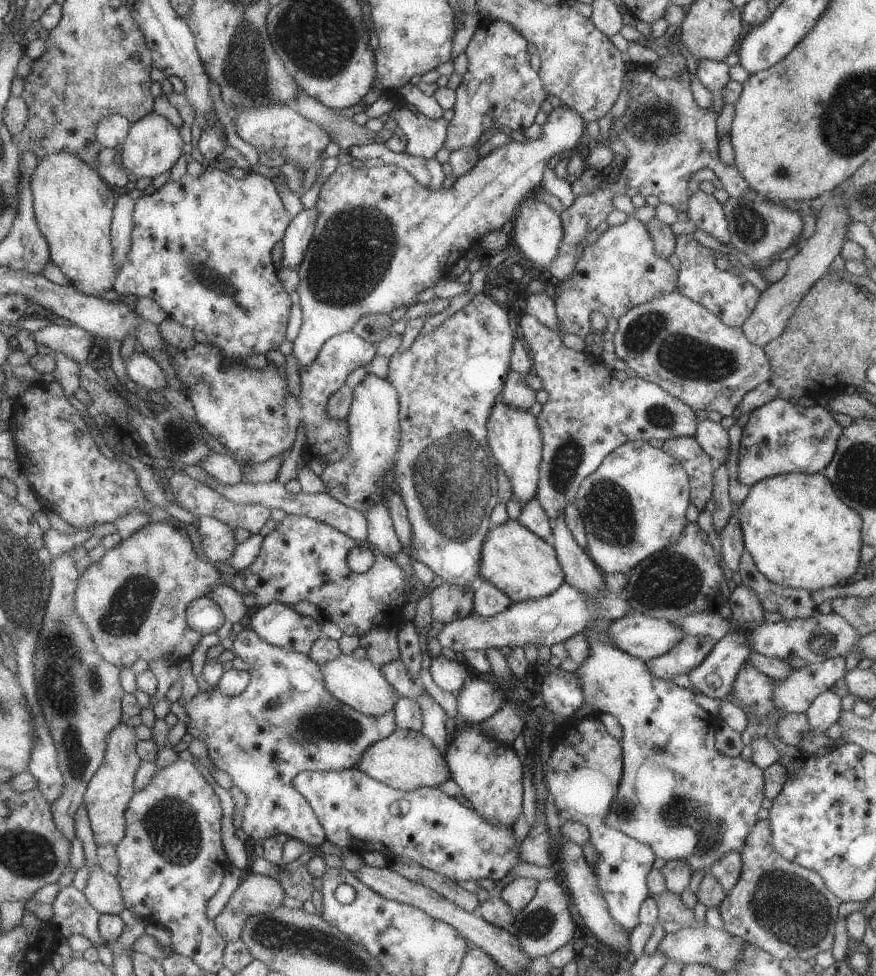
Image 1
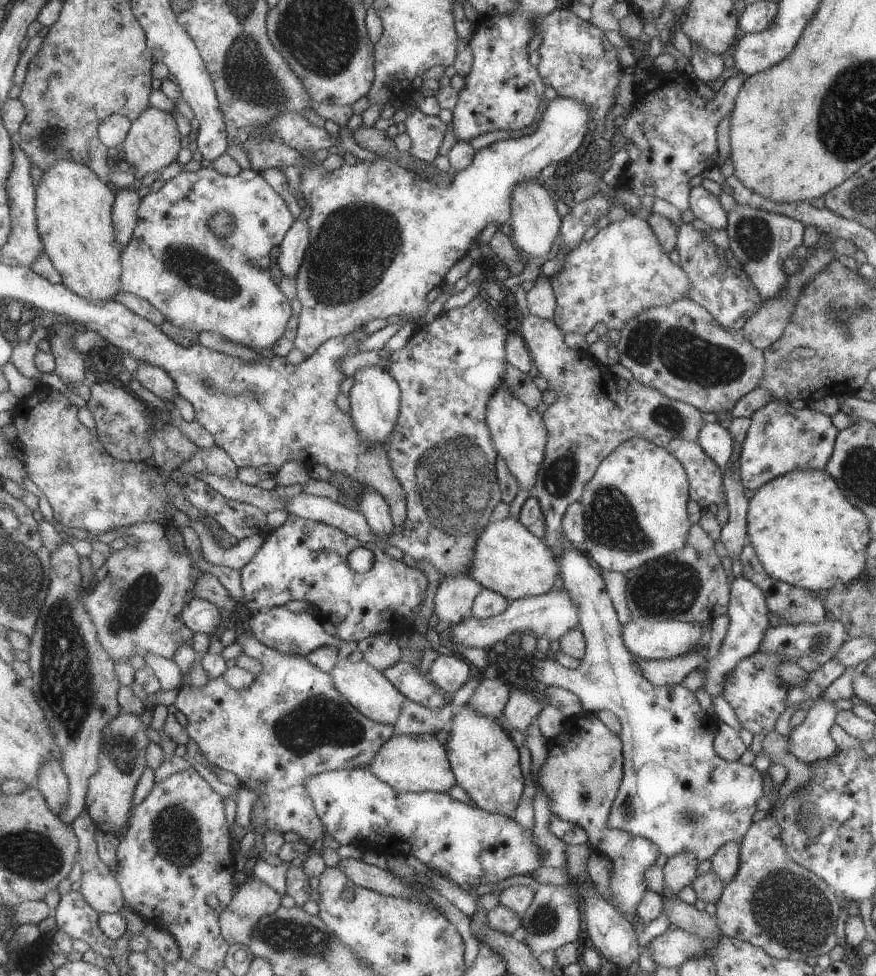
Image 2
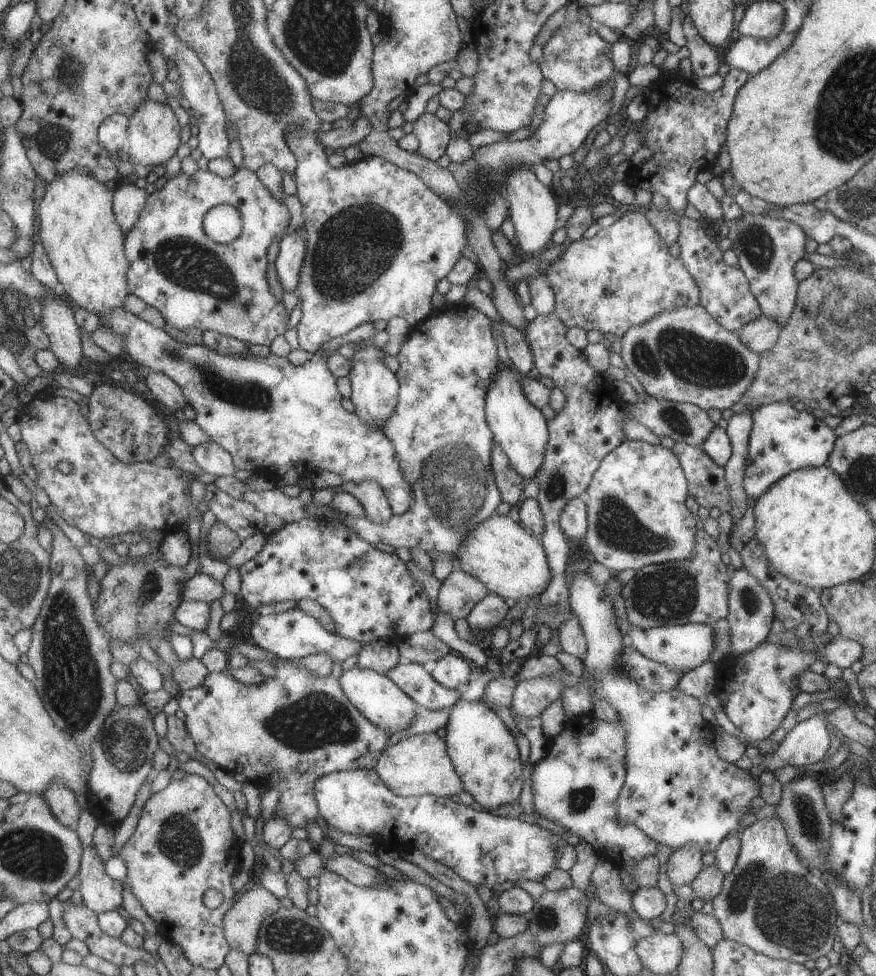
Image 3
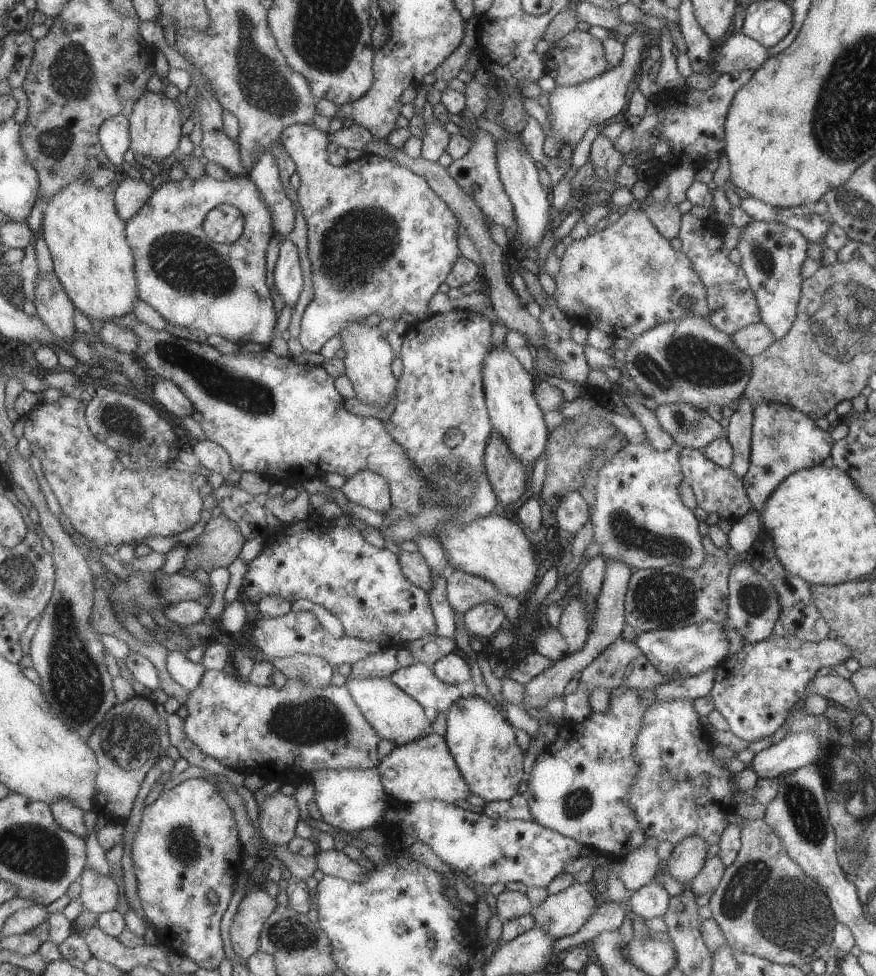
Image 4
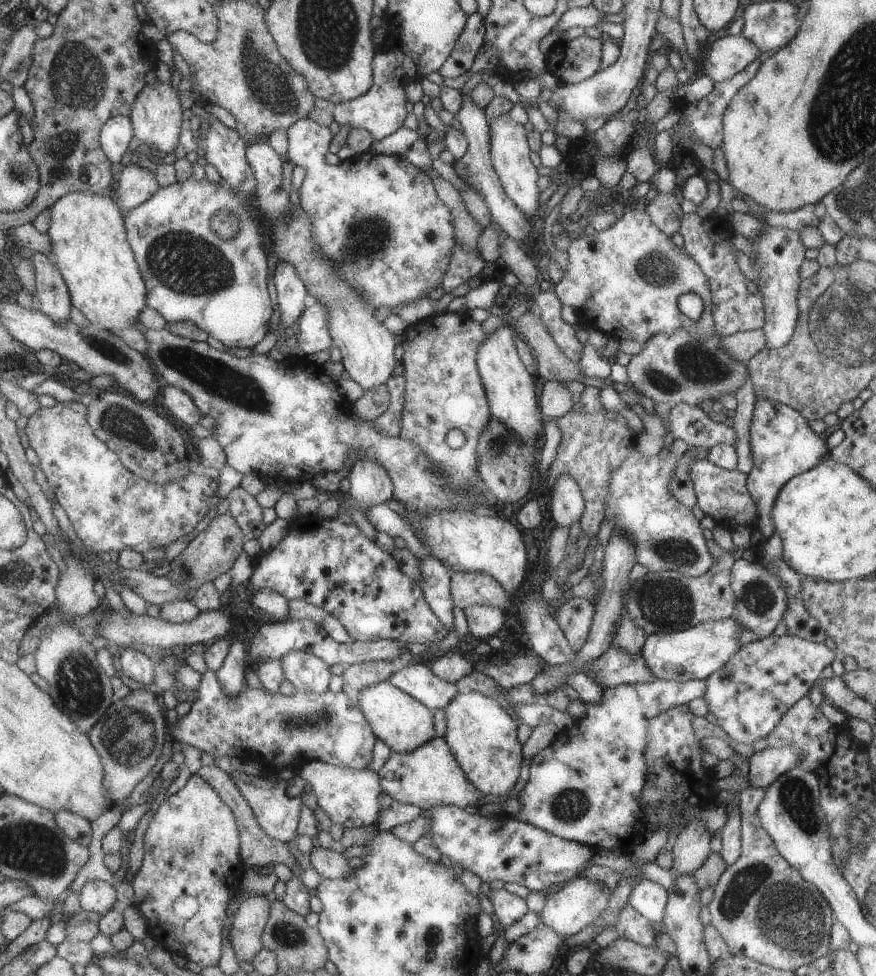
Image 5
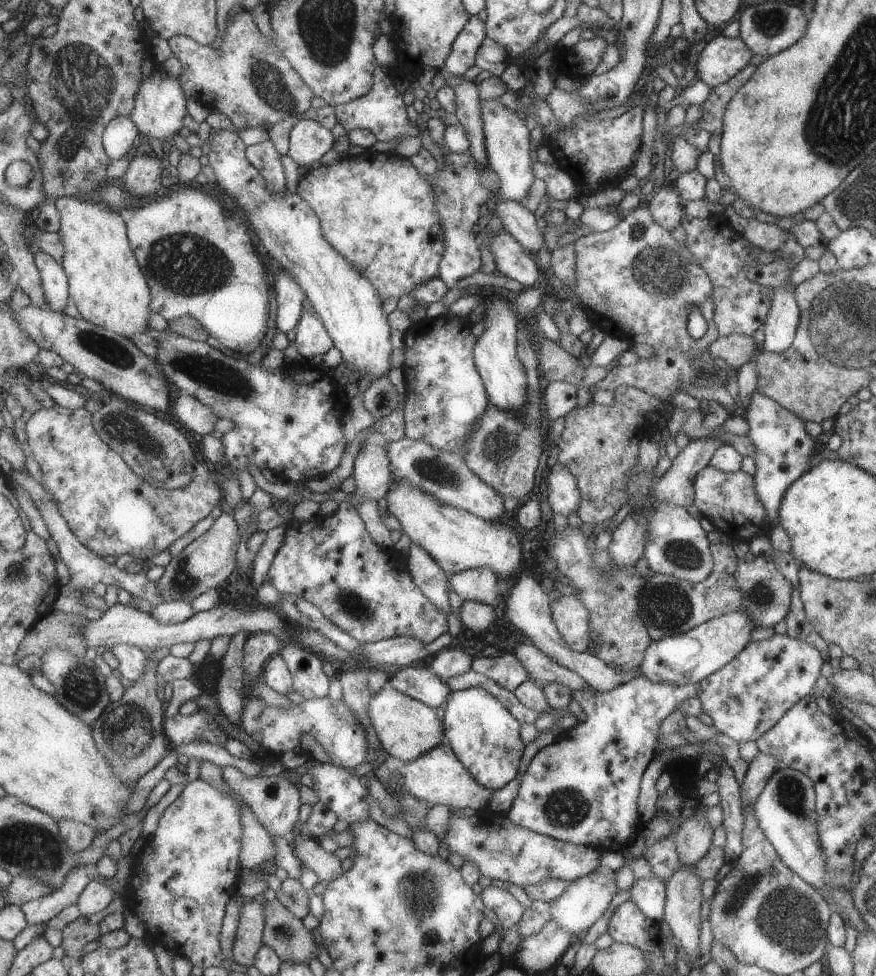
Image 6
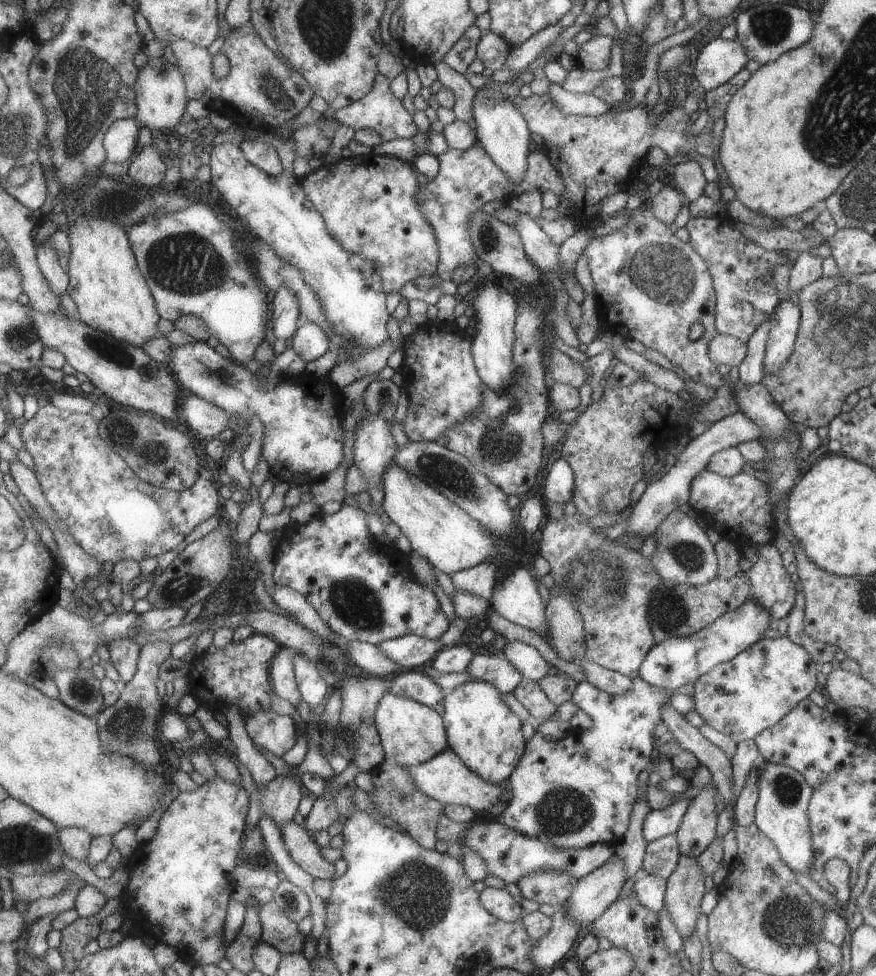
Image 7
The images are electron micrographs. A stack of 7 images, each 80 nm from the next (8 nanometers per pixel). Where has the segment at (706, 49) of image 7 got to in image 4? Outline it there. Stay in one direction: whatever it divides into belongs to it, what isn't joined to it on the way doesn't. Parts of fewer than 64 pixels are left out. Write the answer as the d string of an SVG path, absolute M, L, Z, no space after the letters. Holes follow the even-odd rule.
M735 33L723 40L721 46L715 50L713 56L713 70L720 73L720 75L729 74L733 71L744 71L759 68L764 60L767 58L767 48L761 46L756 40L746 37L744 34Z

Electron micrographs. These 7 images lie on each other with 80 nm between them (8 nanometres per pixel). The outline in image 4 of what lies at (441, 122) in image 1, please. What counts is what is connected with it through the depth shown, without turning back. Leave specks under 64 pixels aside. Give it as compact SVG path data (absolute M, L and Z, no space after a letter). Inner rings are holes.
M424 102L422 108L422 118L425 123L425 136L421 139L422 149L420 156L428 161L437 161L437 158L446 151L446 146L450 135L431 115L432 104Z

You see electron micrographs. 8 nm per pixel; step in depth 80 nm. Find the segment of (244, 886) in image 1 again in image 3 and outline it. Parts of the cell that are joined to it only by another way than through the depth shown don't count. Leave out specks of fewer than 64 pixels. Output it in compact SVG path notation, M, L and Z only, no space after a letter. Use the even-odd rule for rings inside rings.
M260 885L245 887L224 914L224 935L230 950L242 952L246 957L255 953L262 920L279 907L279 899Z

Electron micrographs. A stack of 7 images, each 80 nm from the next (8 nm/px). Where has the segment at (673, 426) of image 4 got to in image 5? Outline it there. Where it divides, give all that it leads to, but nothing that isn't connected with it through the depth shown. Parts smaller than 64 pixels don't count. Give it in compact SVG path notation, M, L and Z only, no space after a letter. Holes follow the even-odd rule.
M677 403L672 406L668 422L669 441L681 439L689 447L709 450L719 443L734 445L737 440L737 435L731 427L711 421L707 414L695 405Z

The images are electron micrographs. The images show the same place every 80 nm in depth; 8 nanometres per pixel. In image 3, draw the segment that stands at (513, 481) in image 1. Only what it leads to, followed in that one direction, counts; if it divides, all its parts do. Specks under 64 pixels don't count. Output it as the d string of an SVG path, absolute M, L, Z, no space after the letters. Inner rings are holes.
M496 364L494 377L489 381L484 396L484 417L491 429L493 440L507 456L511 468L527 482L542 463L548 439L546 418L524 395L522 378L525 375L514 366Z

